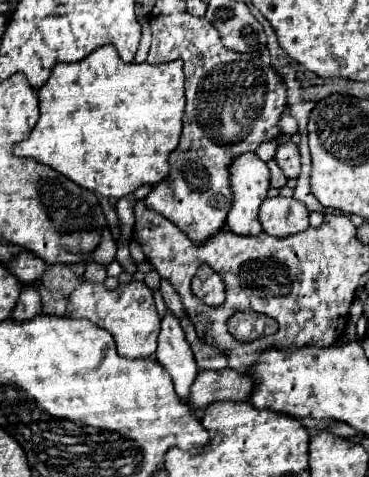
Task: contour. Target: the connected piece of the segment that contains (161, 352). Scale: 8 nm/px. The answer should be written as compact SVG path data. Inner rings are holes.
M167 313L161 321L161 333L159 333L159 347L157 347L157 361L169 371L173 377L173 385L177 395L187 401L191 393L191 385L199 373L193 351L189 343L185 341L183 329L179 325L179 319Z

